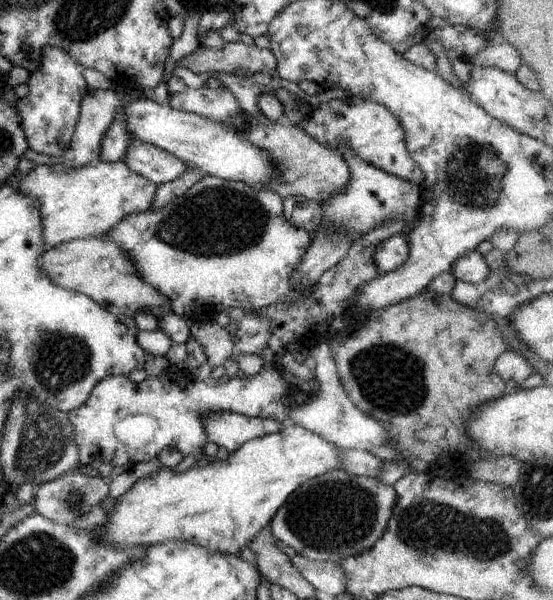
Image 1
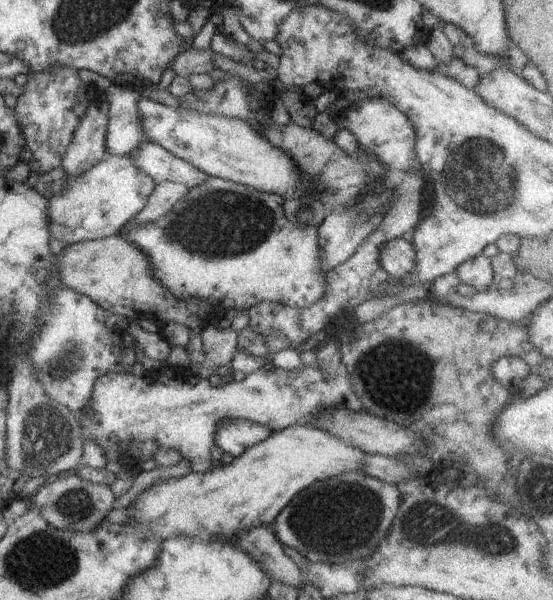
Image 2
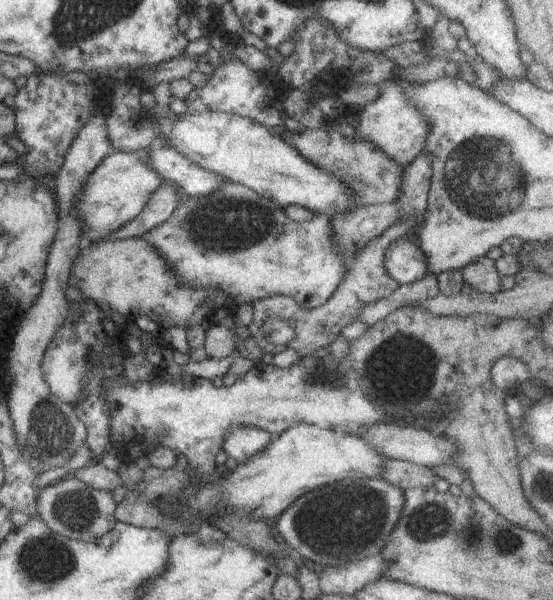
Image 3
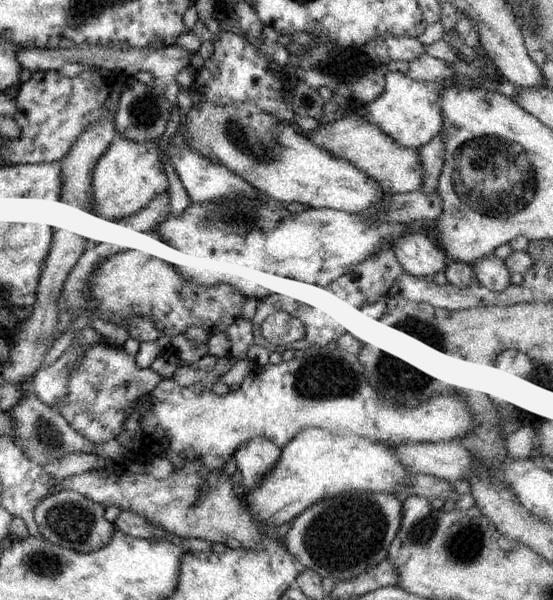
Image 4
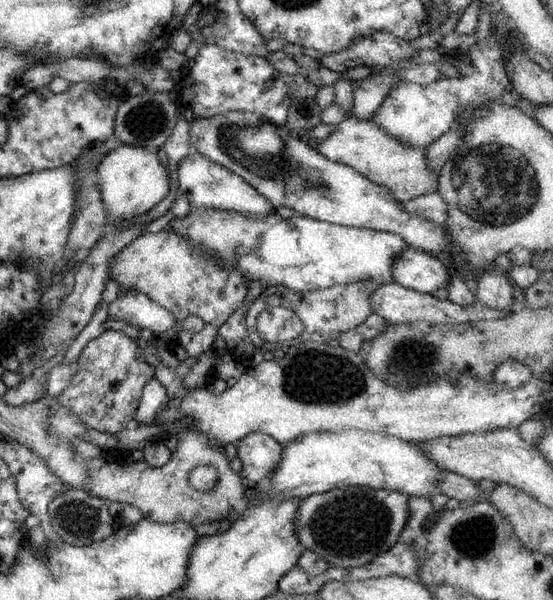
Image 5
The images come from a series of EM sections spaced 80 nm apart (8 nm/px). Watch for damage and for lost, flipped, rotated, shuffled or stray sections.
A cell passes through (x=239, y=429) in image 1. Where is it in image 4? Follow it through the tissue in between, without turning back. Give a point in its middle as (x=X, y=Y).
(x=254, y=459)

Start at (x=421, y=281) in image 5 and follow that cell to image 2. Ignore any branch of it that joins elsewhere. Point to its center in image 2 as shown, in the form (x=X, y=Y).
(x=397, y=256)

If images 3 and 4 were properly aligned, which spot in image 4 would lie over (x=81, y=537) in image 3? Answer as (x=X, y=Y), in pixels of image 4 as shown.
(x=76, y=542)

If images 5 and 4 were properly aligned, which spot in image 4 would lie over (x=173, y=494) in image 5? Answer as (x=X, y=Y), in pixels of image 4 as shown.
(x=173, y=507)

